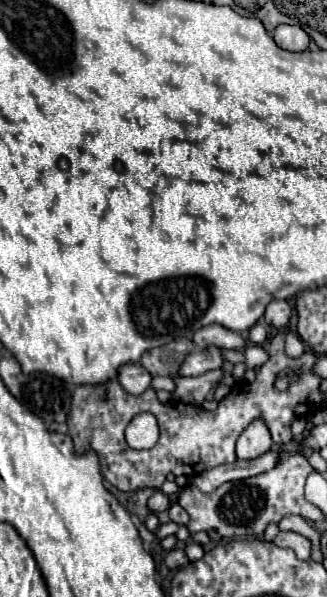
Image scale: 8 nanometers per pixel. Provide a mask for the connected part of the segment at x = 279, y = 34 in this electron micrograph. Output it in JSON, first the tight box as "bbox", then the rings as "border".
{"bbox":[273,24,309,52],"border":[[[281,24],[275,28],[273,32],[273,40],[277,42],[279,48],[289,50],[289,52],[303,52],[309,46],[309,36],[301,26],[289,26],[289,24]]]}

